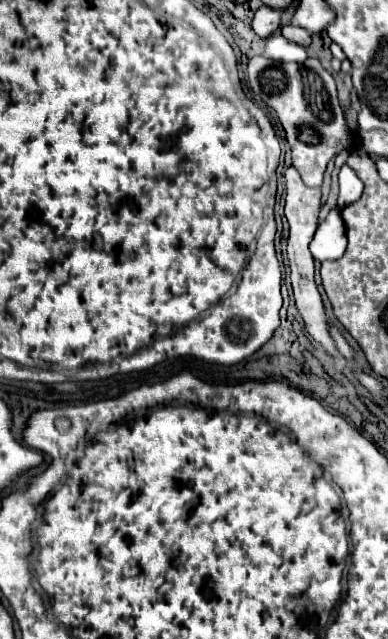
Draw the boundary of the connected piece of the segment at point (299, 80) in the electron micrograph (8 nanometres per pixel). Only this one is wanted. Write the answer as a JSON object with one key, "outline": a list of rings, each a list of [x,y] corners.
{"outline":[[[252,57],[248,61],[248,83],[256,95],[278,113],[292,149],[292,165],[302,175],[308,187],[320,187],[328,161],[342,149],[350,147],[350,129],[338,105],[336,81],[320,65],[318,59],[306,63],[266,63],[266,57]]]}

